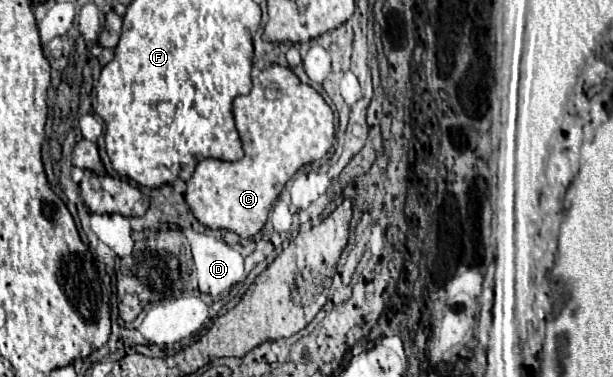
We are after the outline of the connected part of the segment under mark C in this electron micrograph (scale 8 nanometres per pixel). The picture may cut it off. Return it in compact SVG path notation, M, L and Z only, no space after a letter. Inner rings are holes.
M278 64L264 68L256 78L250 94L234 100L236 129L244 146L244 158L238 162L202 160L192 178L186 182L186 202L200 224L208 228L224 228L236 232L240 238L252 238L266 224L272 202L282 192L284 184L306 164L320 160L328 154L334 142L334 114L324 98L308 84L302 84L290 68Z

